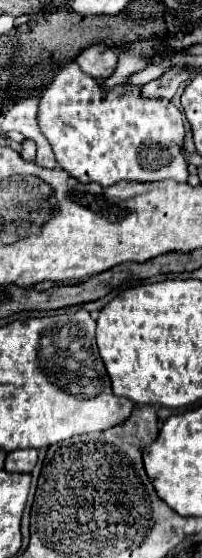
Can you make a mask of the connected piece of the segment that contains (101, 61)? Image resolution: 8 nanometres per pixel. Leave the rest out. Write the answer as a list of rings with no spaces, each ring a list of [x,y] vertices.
[[[90,45],[76,57],[76,63],[84,73],[94,75],[96,79],[108,79],[116,69],[118,53],[108,45]]]

